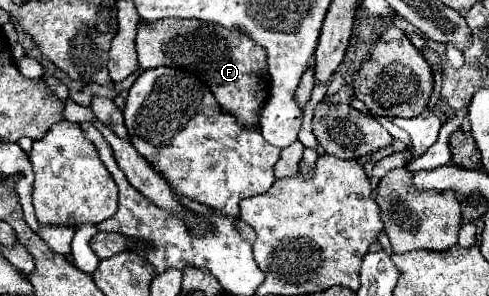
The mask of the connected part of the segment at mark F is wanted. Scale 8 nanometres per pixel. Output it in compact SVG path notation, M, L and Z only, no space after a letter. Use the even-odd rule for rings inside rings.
M165 18L141 24L135 44L141 70L171 66L193 72L209 86L225 114L233 114L237 124L245 130L259 130L261 106L269 98L269 70L265 48L257 46L257 42L253 42L249 36L209 22Z

